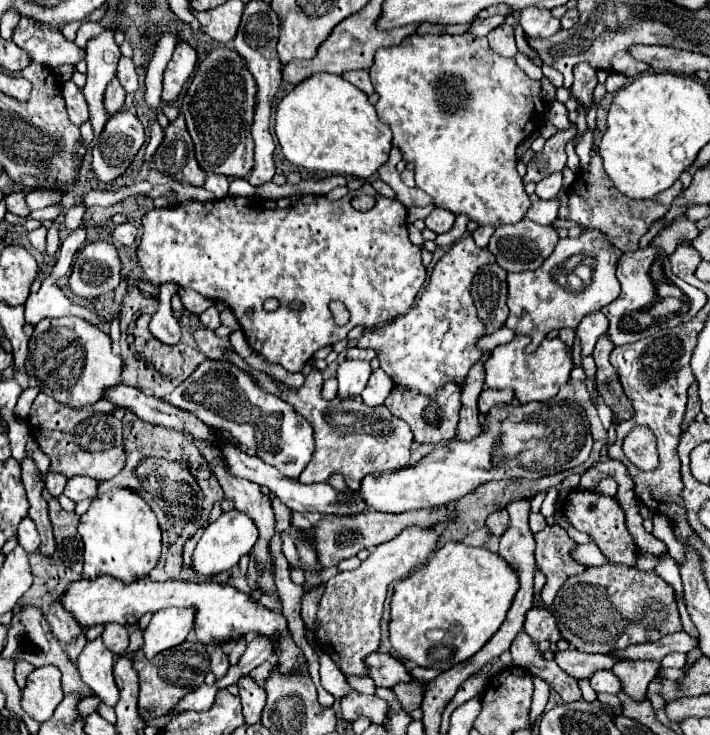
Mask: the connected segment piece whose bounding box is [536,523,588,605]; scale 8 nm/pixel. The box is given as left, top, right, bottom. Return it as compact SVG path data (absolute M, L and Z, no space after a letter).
M558 523L536 533L536 563L546 577L546 585L541 591L546 605L552 605L554 595L558 595L560 587L566 583L566 577L584 573L588 567L572 557L574 547L578 547L578 543L570 539L566 529L562 529Z

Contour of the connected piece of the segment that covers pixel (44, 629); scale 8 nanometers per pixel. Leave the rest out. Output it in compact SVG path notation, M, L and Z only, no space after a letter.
M22 605L22 607L14 609L14 617L8 627L8 643L2 651L2 657L26 659L34 667L36 665L56 665L62 671L62 691L64 693L78 693L80 697L96 697L96 693L78 677L78 669L70 661L70 657L66 657L66 651L60 645L60 641L50 633L50 625L48 625L42 609L38 609L34 605Z

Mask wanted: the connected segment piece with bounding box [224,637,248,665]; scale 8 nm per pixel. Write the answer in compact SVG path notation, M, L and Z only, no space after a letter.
M242 637L236 641L228 641L228 643L224 643L226 645L226 655L228 655L228 659L230 659L230 663L234 665L234 663L238 663L238 659L242 657L242 653L244 653L244 649L246 649L248 641L246 638Z

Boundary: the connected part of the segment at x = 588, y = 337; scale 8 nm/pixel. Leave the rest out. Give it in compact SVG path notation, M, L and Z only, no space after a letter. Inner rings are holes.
M598 311L598 313L592 313L588 317L582 319L582 323L578 325L576 329L576 337L580 339L580 345L582 345L582 355L588 357L594 353L594 345L598 341L598 337L608 329L608 319Z

